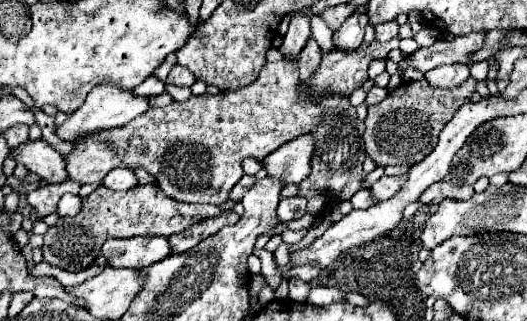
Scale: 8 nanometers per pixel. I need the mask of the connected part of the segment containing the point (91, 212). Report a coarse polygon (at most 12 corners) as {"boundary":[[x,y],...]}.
{"boundary":[[159,185],[97,187],[49,227],[43,259],[83,271],[107,237],[167,237],[223,211]]}

